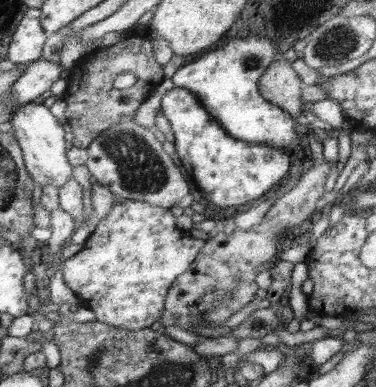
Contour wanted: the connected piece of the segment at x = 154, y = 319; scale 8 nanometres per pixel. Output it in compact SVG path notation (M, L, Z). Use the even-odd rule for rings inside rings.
M121 200L110 210L108 217L96 224L92 235L83 244L84 248L62 261L63 280L76 294L81 305L94 311L98 321L132 331L155 327L167 307L167 294L175 279L190 269L204 245L204 240L196 239L190 231L186 233L176 227L170 209L148 202Z

